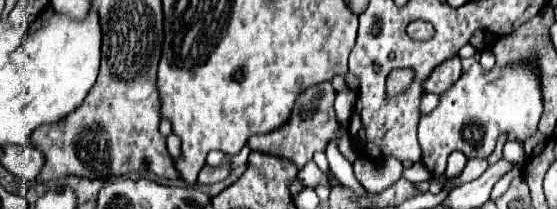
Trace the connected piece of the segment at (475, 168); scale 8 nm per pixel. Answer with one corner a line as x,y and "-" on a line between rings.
471,158
471,160
467,160
467,166
465,166
463,174
455,180
455,184
463,184
463,182
471,182
471,180
479,178
483,174
483,170
487,170
487,166
489,164
483,158

